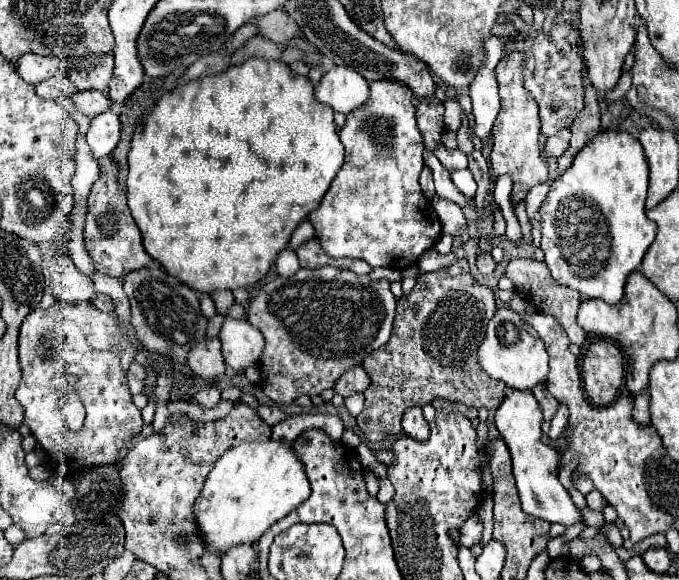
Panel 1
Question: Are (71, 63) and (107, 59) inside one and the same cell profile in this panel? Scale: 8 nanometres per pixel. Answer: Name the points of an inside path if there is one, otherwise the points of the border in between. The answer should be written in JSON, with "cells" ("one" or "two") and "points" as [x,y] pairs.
{"cells":"one","points":[[89,63]]}

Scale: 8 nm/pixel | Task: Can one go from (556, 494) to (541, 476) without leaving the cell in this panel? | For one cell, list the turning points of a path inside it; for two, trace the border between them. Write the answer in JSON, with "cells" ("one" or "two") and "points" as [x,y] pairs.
{"cells":"one","points":[[549,485]]}

